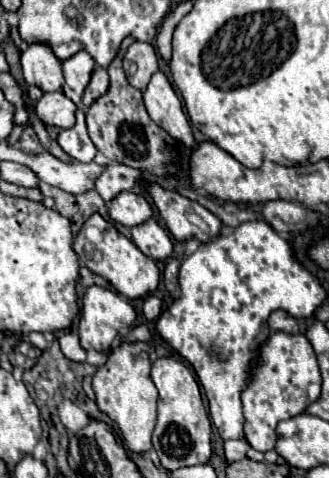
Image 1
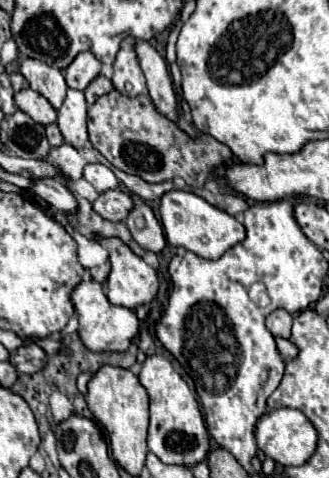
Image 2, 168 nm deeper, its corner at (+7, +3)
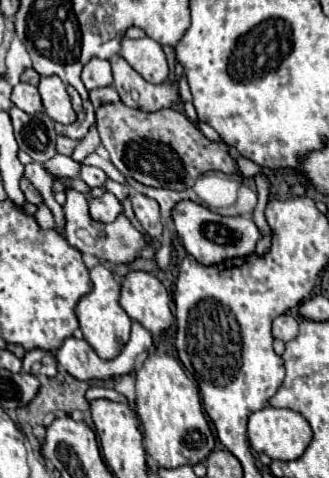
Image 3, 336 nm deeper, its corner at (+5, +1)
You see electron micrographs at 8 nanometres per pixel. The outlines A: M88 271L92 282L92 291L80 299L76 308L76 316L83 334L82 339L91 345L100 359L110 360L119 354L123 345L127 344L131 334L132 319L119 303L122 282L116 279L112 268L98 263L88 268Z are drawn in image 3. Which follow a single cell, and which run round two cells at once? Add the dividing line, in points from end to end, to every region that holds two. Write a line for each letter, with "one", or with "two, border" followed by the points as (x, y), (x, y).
A: one

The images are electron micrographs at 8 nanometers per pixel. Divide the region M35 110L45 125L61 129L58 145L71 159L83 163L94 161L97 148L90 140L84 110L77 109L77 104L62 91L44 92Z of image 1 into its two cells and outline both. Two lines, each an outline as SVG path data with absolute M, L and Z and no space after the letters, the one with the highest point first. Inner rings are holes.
M62 91L44 92L36 102L35 110L45 125L65 129L74 126L77 104L67 98Z
M77 109L74 126L61 129L57 141L62 150L71 156L71 159L83 163L94 161L97 148L90 140L84 110Z

